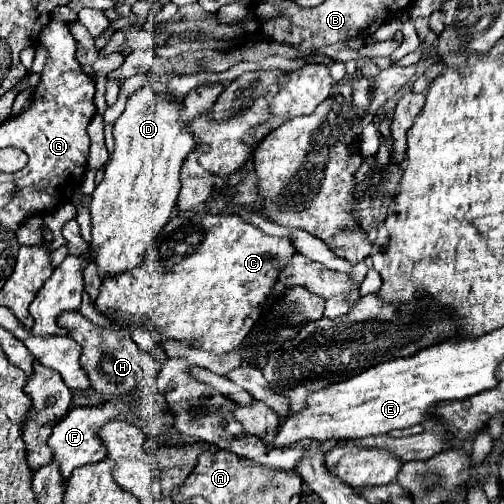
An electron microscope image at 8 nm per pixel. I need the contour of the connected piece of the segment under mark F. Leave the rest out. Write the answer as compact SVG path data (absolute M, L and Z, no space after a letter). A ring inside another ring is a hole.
M114 398L114 400L94 404L94 406L74 406L66 412L66 416L54 426L52 436L48 440L54 452L54 460L60 462L60 472L64 478L70 478L76 466L92 464L106 458L106 446L102 444L102 440L98 440L98 428L102 428L102 424L114 418L120 418L124 410L126 410L126 398Z

